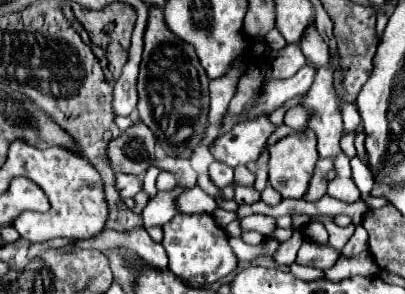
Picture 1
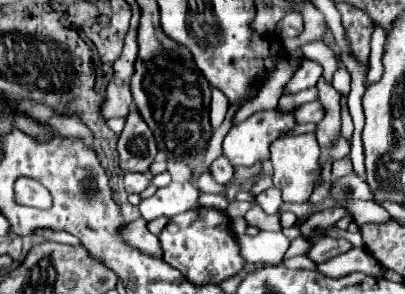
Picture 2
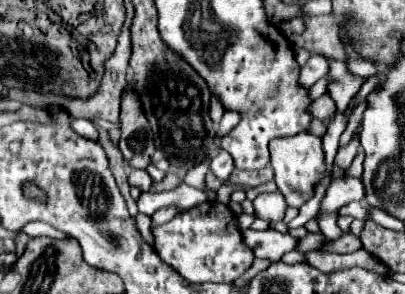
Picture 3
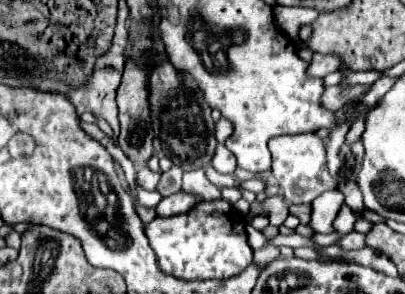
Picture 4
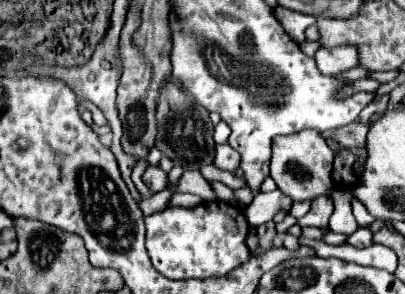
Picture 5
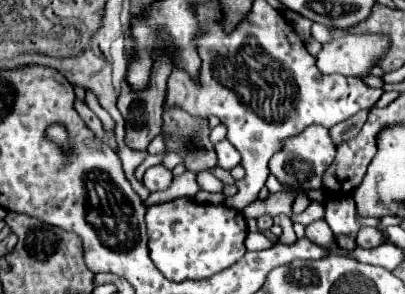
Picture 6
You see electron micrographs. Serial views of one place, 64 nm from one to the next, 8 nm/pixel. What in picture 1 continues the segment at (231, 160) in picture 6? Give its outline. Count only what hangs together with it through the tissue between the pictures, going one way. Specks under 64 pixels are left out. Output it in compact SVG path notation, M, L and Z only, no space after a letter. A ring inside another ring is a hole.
M214 160L214 162L210 164L210 178L212 178L212 182L214 182L216 186L220 186L220 188L228 186L228 184L232 182L232 176L234 176L232 168L228 168L224 162Z

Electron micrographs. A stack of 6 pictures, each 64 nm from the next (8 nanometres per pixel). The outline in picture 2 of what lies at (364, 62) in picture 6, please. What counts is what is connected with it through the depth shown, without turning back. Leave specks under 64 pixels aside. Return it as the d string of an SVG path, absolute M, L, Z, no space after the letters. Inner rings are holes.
M304 60L300 64L300 68L296 70L296 74L290 78L290 82L286 84L286 92L296 94L300 90L306 90L310 86L316 86L316 82L322 76L322 66L316 60Z

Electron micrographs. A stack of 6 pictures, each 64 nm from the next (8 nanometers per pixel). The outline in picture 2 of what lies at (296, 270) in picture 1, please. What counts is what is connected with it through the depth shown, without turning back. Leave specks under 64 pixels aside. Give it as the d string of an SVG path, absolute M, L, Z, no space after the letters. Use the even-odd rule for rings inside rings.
M298 255L282 262L284 266L290 269L308 269L316 270L316 264L305 255Z

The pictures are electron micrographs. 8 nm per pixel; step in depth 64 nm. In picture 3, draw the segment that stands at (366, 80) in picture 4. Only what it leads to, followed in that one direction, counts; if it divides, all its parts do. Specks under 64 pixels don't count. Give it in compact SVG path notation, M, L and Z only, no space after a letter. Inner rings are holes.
M328 58L328 60L332 62L332 72L328 72L328 74L334 78L334 82L332 82L332 86L328 90L330 90L330 94L332 94L332 98L334 98L336 106L338 106L338 110L344 112L348 108L350 98L360 90L360 86L368 78L352 74L346 64L340 64L340 60L336 60L336 62L332 58Z

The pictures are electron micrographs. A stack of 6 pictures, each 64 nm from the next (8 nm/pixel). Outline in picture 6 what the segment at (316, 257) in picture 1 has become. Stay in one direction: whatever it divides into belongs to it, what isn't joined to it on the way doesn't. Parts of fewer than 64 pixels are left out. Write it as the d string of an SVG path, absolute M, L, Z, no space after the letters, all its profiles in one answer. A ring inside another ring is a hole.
M360 228L358 236L356 236L356 242L358 242L360 248L376 248L376 246L386 242L386 236L378 228Z

